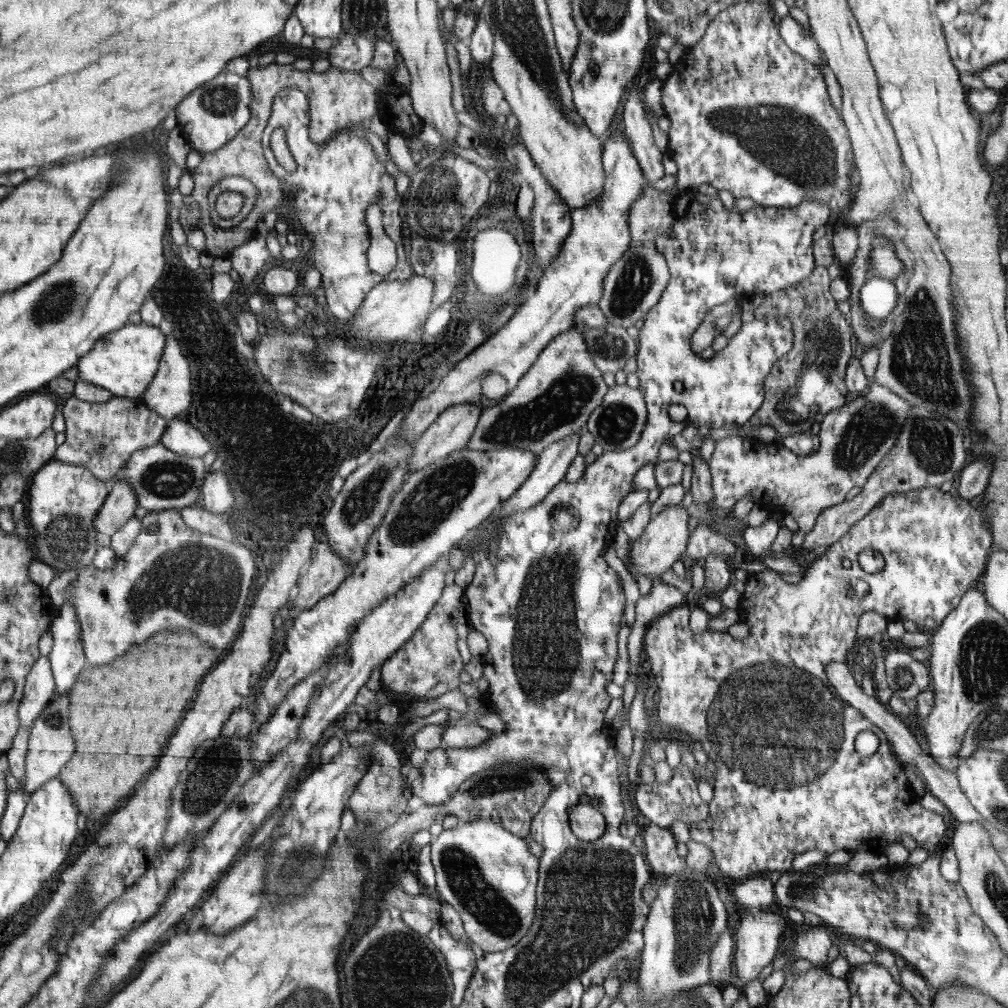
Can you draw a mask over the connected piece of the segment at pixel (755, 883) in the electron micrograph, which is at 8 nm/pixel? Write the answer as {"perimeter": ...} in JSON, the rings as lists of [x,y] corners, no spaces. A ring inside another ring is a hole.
{"perimeter":[[[767,877],[745,878],[733,885],[732,896],[742,909],[767,909],[774,902],[774,882]]]}

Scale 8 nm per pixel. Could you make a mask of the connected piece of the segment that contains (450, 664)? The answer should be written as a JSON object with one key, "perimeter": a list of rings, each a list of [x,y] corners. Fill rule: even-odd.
{"perimeter":[[[460,584],[444,587],[442,598],[414,636],[381,665],[383,688],[407,696],[400,700],[400,705],[407,701],[438,698],[444,696],[444,692],[459,687],[458,677],[464,672],[464,660],[458,648],[460,628],[456,628],[456,622],[453,623],[452,613],[456,614],[461,604],[466,605],[466,595],[467,587],[460,587]]]}

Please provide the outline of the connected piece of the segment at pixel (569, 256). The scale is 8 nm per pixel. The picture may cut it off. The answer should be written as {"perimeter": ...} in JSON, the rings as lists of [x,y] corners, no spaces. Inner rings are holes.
{"perimeter":[[[618,130],[614,135],[604,140],[602,157],[604,169],[606,169],[606,186],[603,188],[603,195],[594,204],[588,204],[586,208],[571,210],[572,232],[567,236],[558,259],[550,267],[543,270],[544,274],[540,276],[534,296],[528,298],[521,307],[517,308],[508,323],[494,337],[487,339],[485,344],[481,345],[474,353],[460,359],[428,396],[418,399],[411,406],[408,416],[404,418],[397,432],[401,440],[413,444],[451,406],[455,407],[457,404],[468,403],[478,404],[482,410],[494,407],[497,402],[485,400],[482,396],[482,390],[480,390],[482,386],[479,382],[482,382],[484,374],[488,374],[488,372],[502,374],[508,380],[510,390],[516,388],[520,379],[527,374],[537,362],[540,354],[547,349],[550,341],[572,326],[576,312],[587,304],[599,304],[599,300],[603,298],[603,284],[606,282],[607,274],[632,244],[630,215],[636,200],[640,200],[643,186],[646,184],[646,175],[639,164],[638,157],[635,156],[634,149],[631,147],[632,142],[628,141],[628,134],[624,131]]]}

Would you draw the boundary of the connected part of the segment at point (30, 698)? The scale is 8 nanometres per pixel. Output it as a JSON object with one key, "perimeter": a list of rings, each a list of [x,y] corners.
{"perimeter":[[[40,655],[27,675],[26,690],[19,706],[20,726],[34,726],[36,718],[54,696],[54,678],[50,657]]]}

